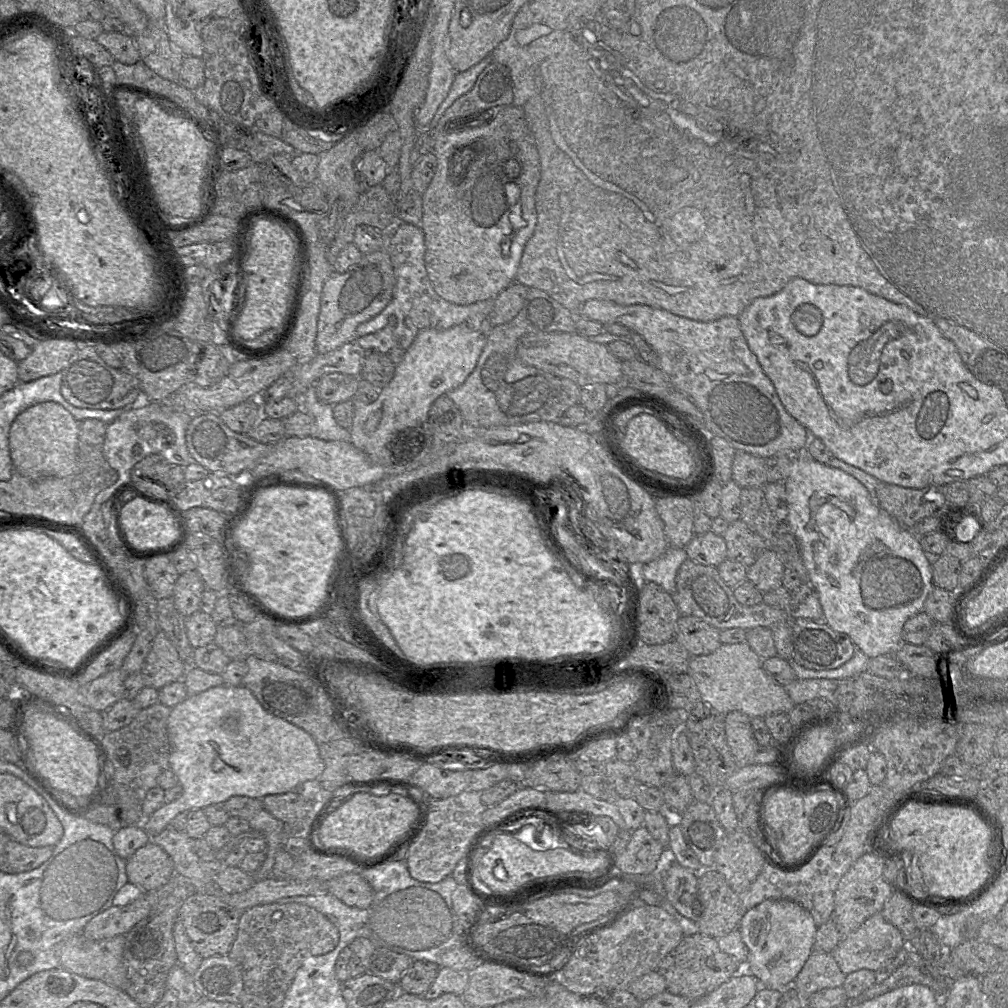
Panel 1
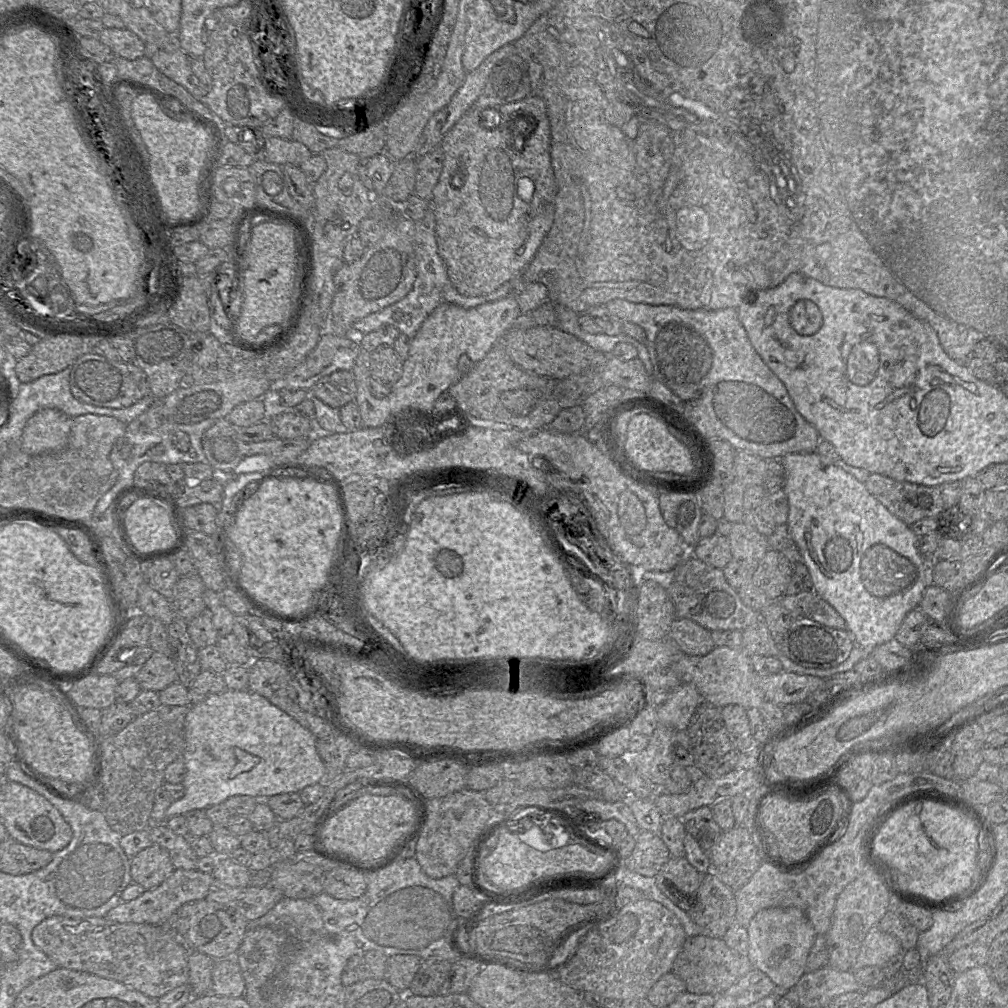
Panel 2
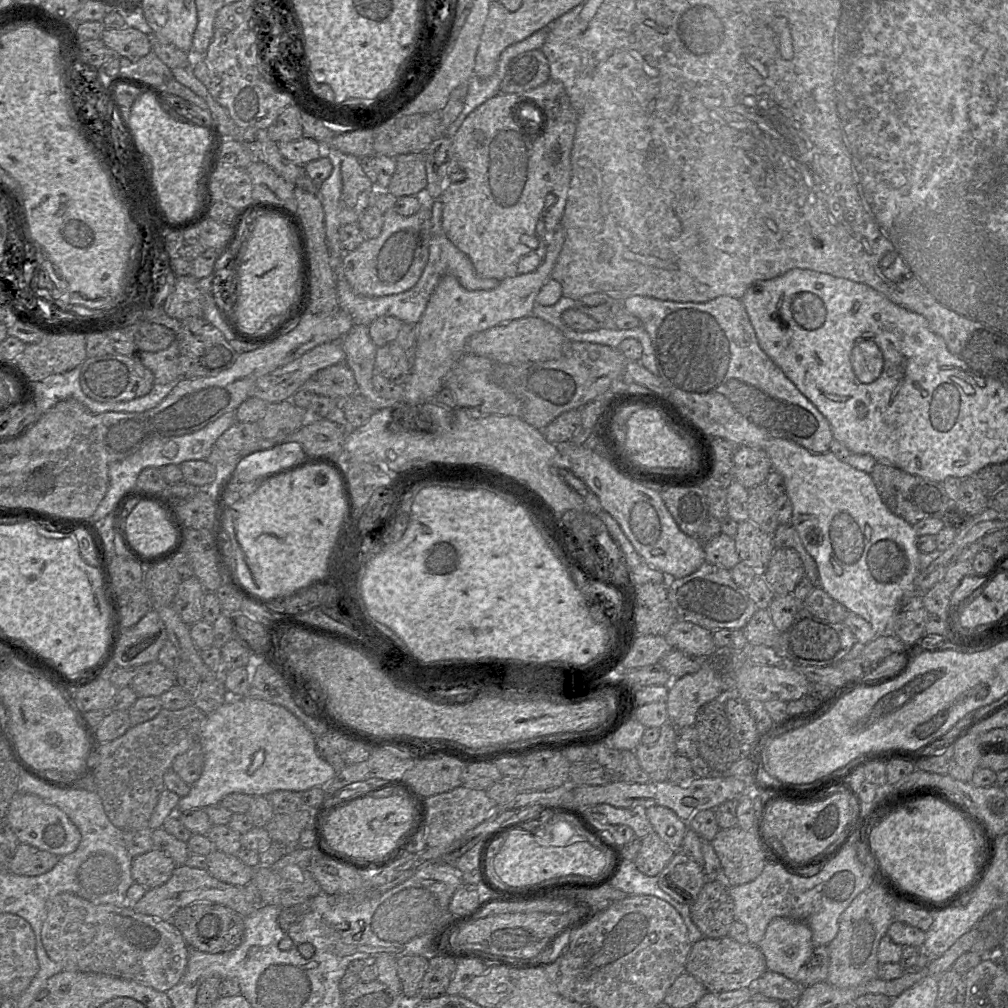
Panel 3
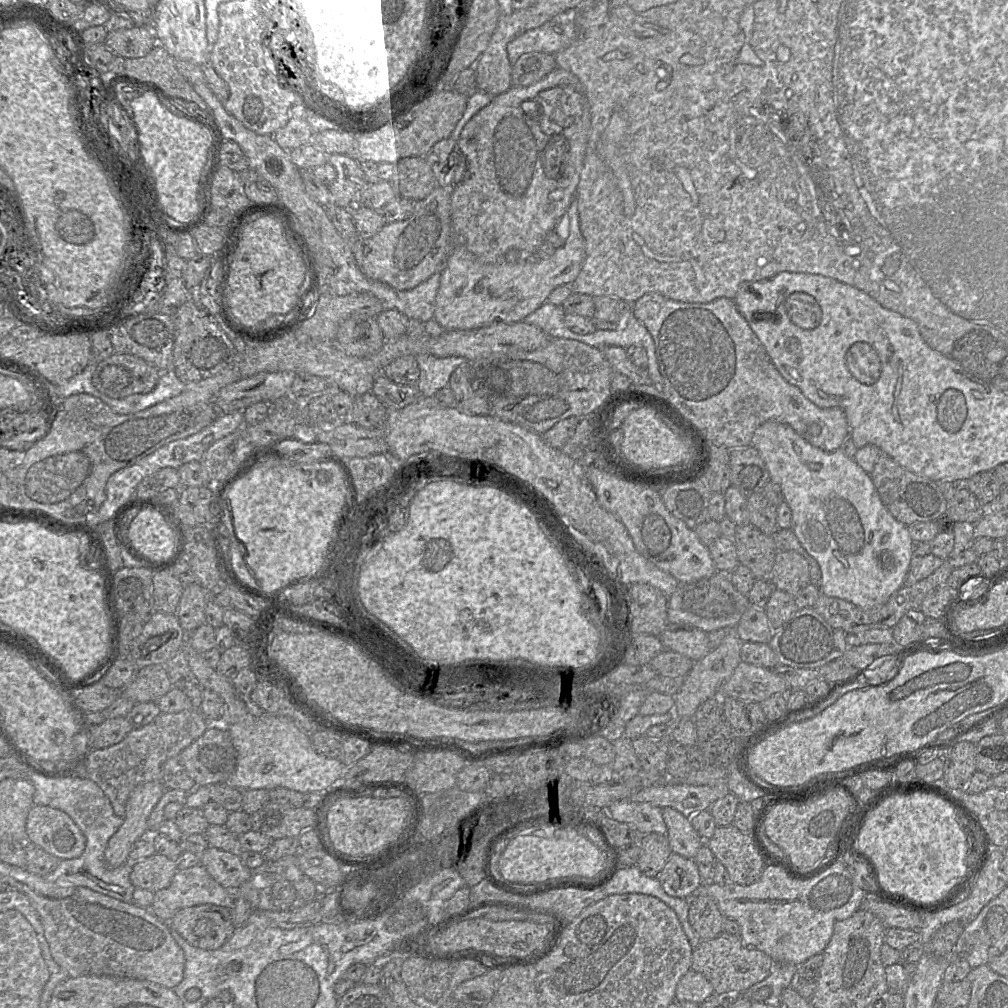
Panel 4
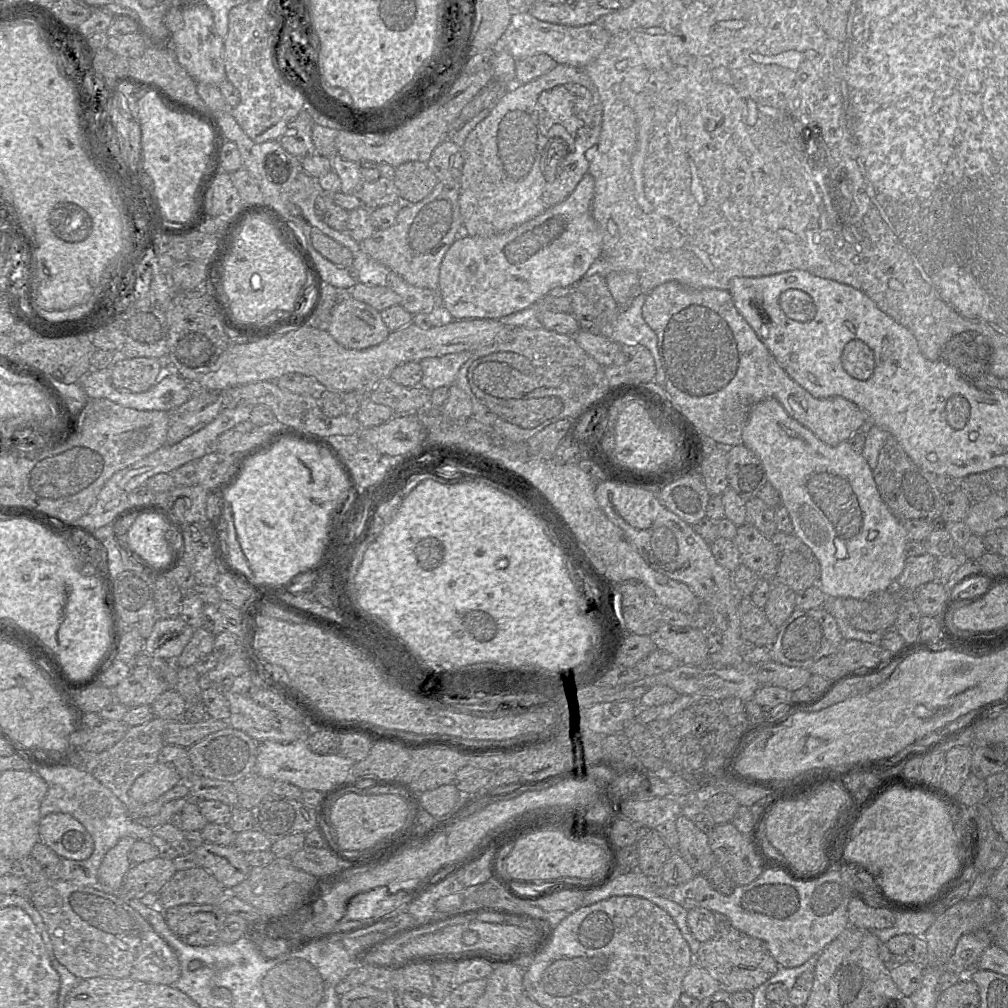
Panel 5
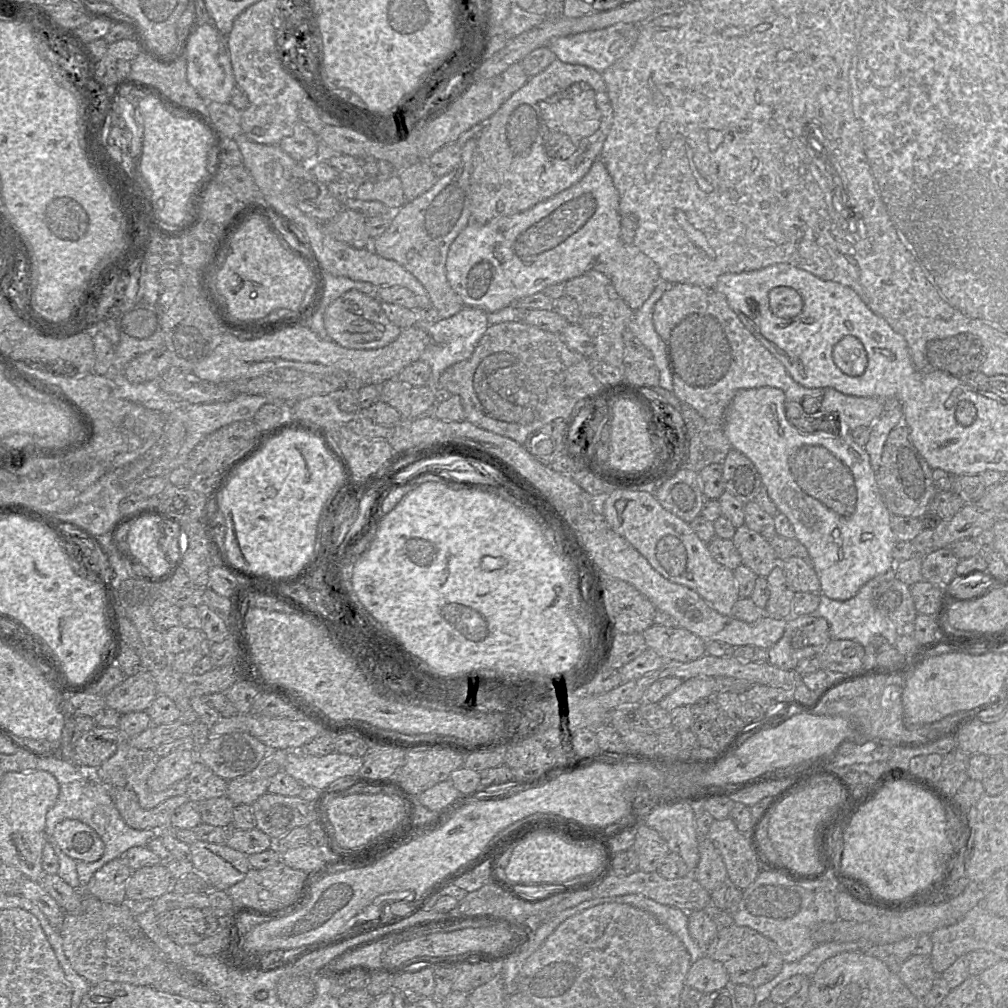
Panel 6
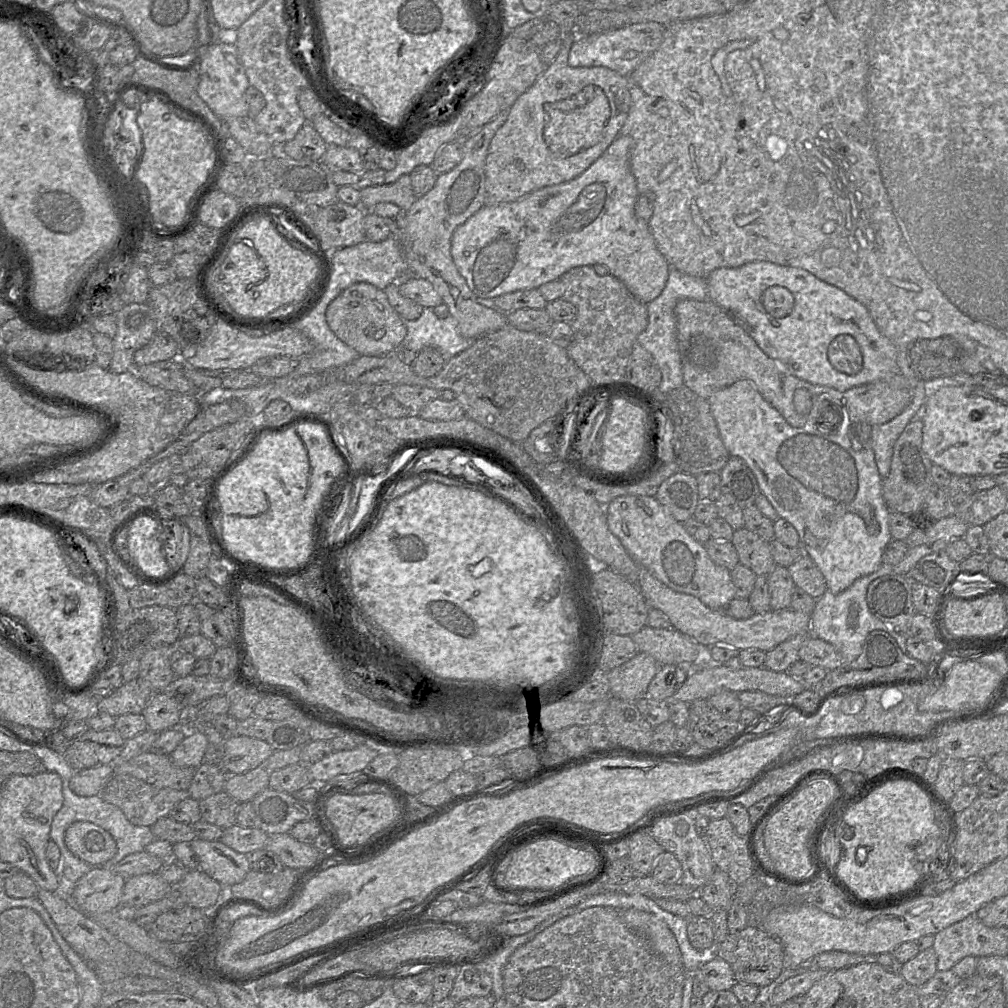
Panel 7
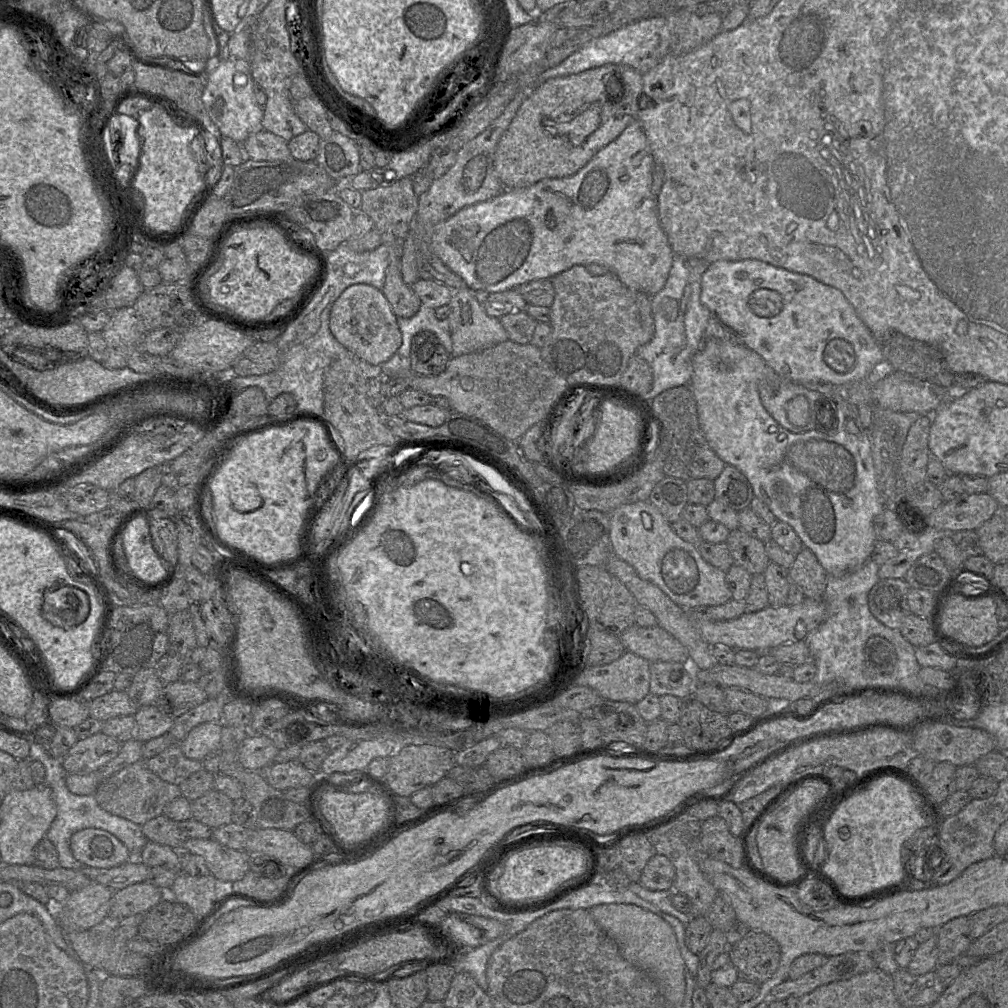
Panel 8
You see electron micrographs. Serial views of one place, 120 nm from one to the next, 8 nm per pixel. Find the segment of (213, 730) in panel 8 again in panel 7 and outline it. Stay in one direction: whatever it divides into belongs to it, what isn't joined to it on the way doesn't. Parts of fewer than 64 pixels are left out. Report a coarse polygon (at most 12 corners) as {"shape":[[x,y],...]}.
{"shape":[[198,730],[169,755],[178,767],[198,767],[208,738]]}

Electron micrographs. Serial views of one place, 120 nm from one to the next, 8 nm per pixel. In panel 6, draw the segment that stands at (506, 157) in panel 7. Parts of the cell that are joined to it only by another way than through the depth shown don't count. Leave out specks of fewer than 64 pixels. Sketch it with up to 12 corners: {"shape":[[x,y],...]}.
{"shape":[[556,59],[491,116],[471,222],[579,182],[613,121],[602,73]]}

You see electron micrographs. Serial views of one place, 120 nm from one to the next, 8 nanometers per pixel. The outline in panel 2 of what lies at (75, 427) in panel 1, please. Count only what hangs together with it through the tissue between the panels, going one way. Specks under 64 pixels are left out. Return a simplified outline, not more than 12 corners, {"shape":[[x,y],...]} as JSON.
{"shape":[[57,409],[33,414],[20,437],[29,455],[61,452],[71,419]]}

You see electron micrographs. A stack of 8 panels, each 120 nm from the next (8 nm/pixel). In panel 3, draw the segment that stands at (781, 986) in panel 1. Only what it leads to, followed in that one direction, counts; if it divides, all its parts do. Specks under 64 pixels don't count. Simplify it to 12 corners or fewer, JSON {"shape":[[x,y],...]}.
{"shape":[[769,922],[758,948],[768,971],[797,981],[814,950],[812,931]]}

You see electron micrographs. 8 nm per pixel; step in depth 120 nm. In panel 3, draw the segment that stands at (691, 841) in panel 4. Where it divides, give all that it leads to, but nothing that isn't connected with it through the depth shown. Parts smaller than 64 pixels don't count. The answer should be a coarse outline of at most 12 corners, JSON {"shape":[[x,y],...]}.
{"shape":[[653,805],[646,815],[654,832],[681,849],[688,824],[671,809]]}

